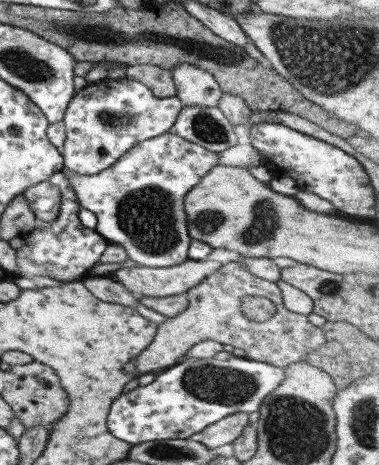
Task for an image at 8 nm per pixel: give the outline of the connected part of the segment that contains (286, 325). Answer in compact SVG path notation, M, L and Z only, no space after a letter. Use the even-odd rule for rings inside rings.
M236 261L220 265L217 271L214 271L209 277L200 281L199 284L188 289L184 294L187 297L186 308L180 311L177 316L166 318L165 322L161 322L156 326L152 342L135 357L134 367L136 372L132 376L139 376L143 373L159 373L165 370L174 365L177 362L177 358L182 358L188 349L191 349L200 341L218 341L222 345L239 348L244 351L244 358L268 363L279 368L284 368L286 365L299 361L302 359L302 356L313 352L325 344L324 333L322 333L319 327L310 324L306 316L292 313L283 306L280 290L275 282L252 276L252 273L249 273ZM245 295L266 297L275 305L276 312L262 322L246 319L242 315L242 310L240 310L240 299Z

